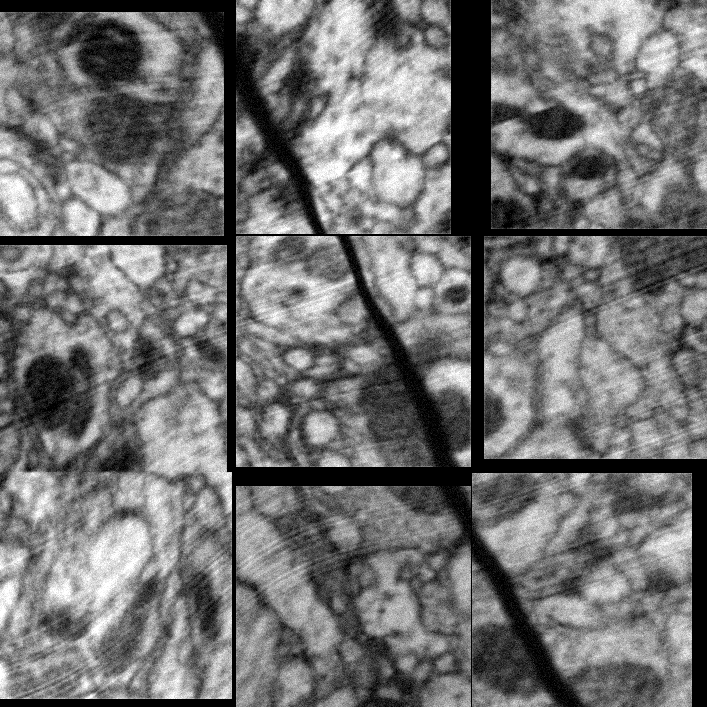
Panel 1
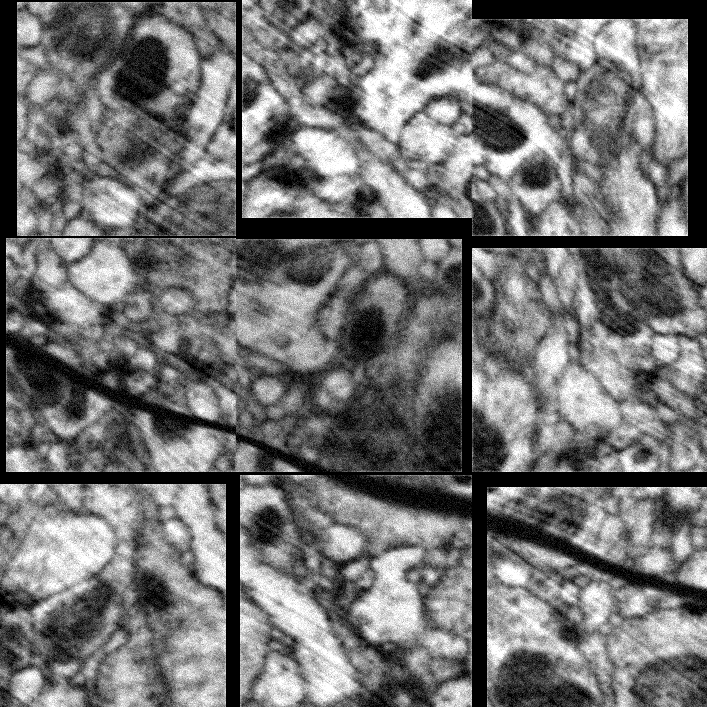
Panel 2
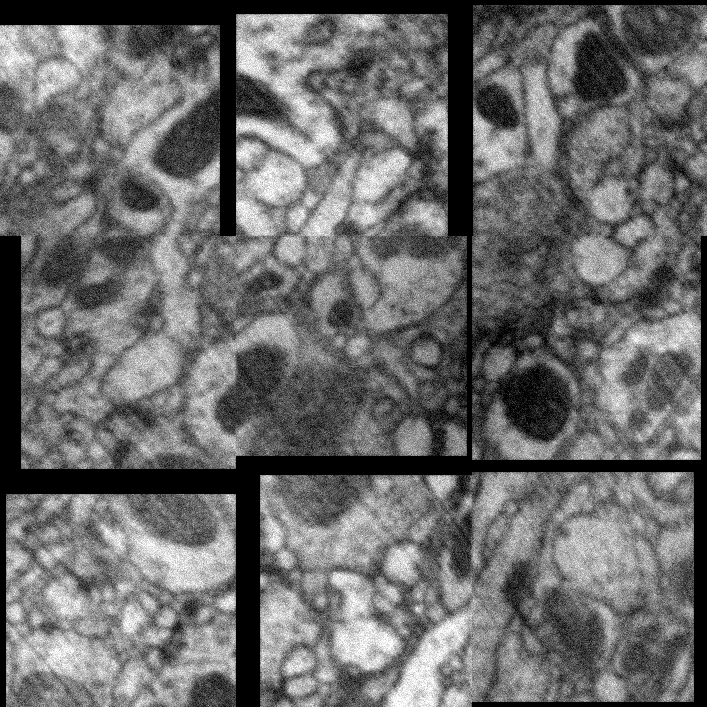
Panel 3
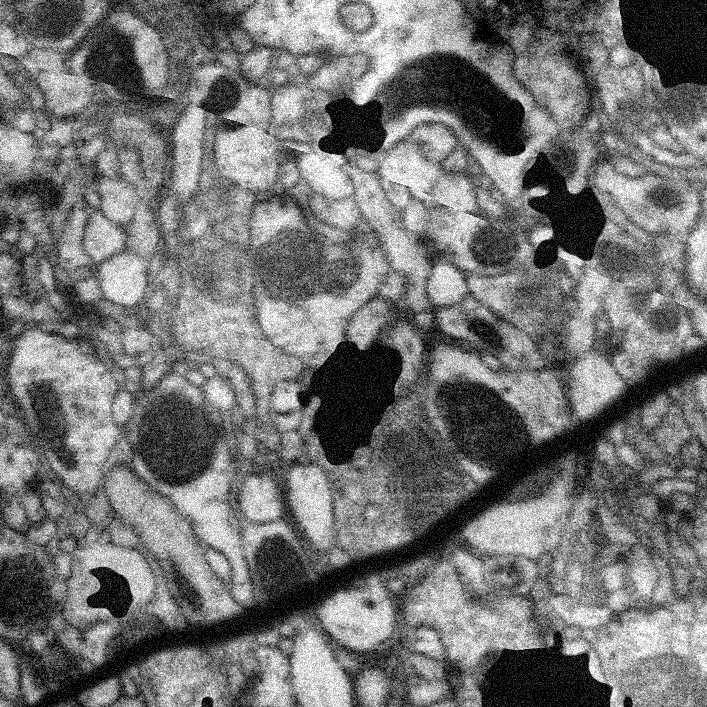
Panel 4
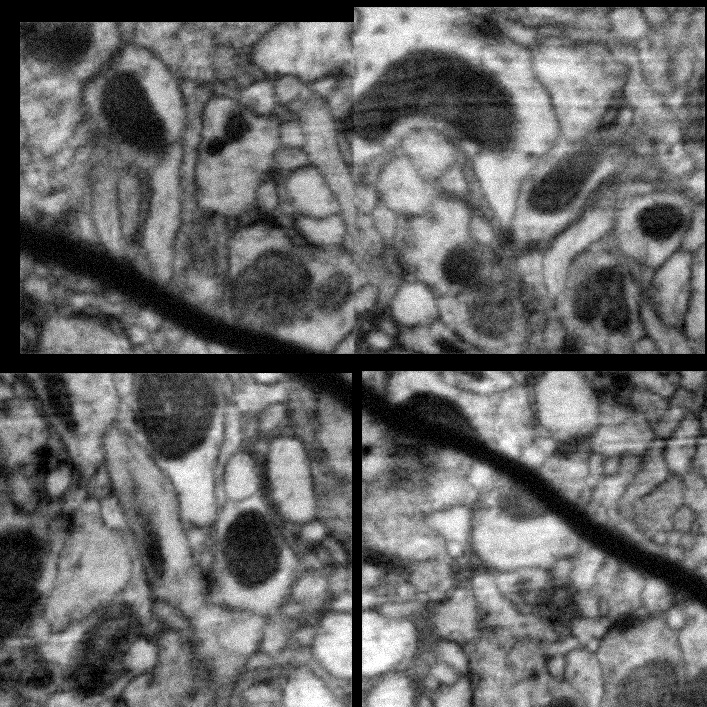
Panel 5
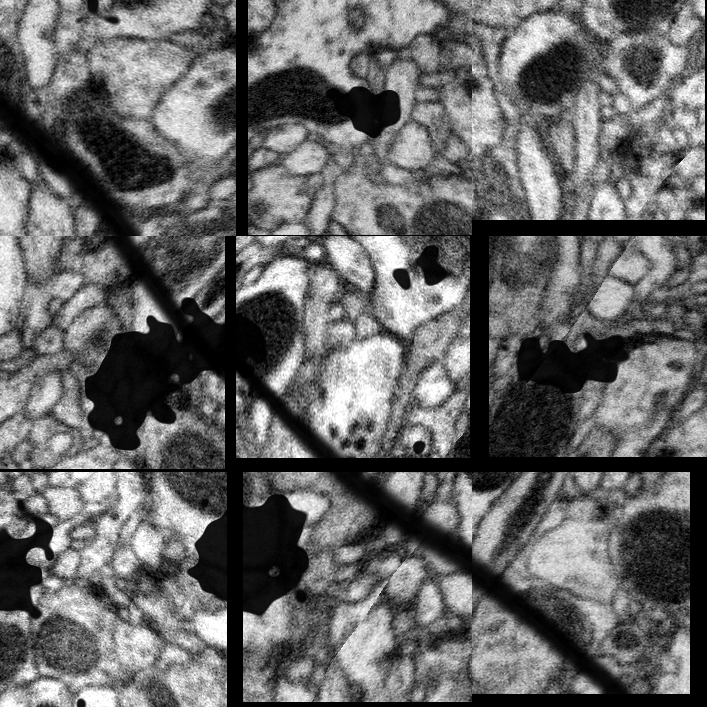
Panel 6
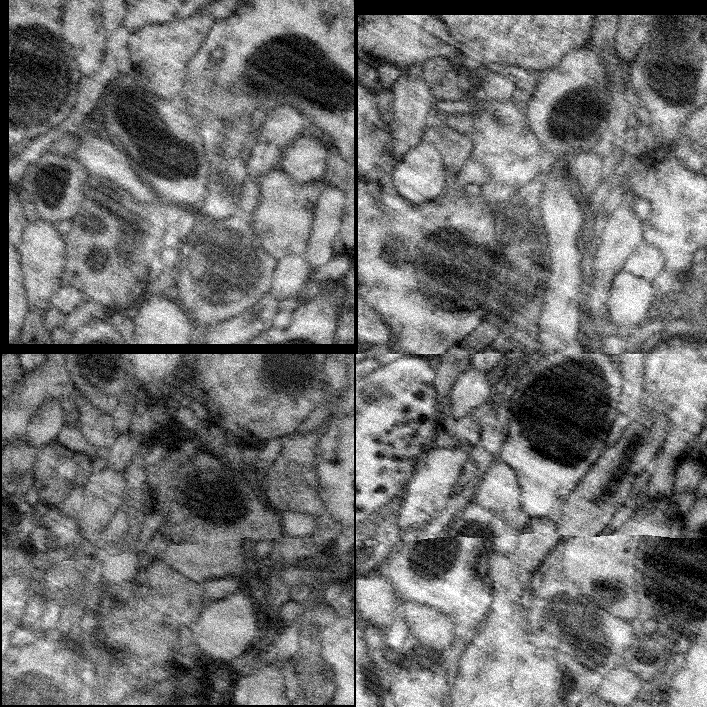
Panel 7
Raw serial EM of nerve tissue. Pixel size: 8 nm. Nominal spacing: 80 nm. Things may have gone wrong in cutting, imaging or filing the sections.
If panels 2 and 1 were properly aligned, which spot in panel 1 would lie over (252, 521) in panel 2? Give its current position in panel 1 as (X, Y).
(269, 511)

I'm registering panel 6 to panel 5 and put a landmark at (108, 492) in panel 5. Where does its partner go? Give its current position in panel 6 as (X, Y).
(563, 499)

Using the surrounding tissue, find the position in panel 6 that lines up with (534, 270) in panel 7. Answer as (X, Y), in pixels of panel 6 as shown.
(536, 247)

